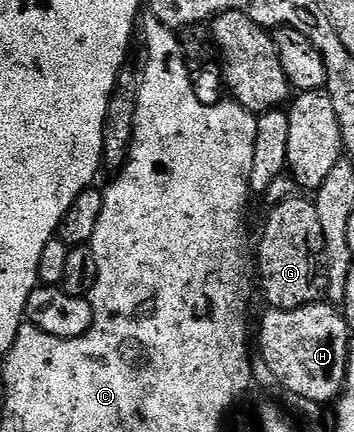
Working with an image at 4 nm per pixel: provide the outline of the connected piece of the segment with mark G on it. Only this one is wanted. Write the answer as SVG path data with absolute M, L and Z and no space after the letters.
M291 195L271 206L272 214L264 225L260 246L256 249L256 265L260 268L260 289L267 303L274 309L297 309L303 305L315 305L325 296L328 288L328 264L324 256L322 223L318 223L318 211L311 200Z

